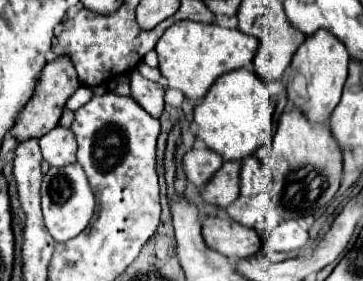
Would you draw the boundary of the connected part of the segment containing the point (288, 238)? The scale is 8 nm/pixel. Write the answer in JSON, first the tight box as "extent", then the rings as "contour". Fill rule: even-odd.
{"extent":[266,219,308,251],"contour":[[[296,219],[282,221],[272,233],[266,237],[266,245],[272,247],[274,251],[296,251],[302,249],[308,243],[308,231],[300,227]]]}

